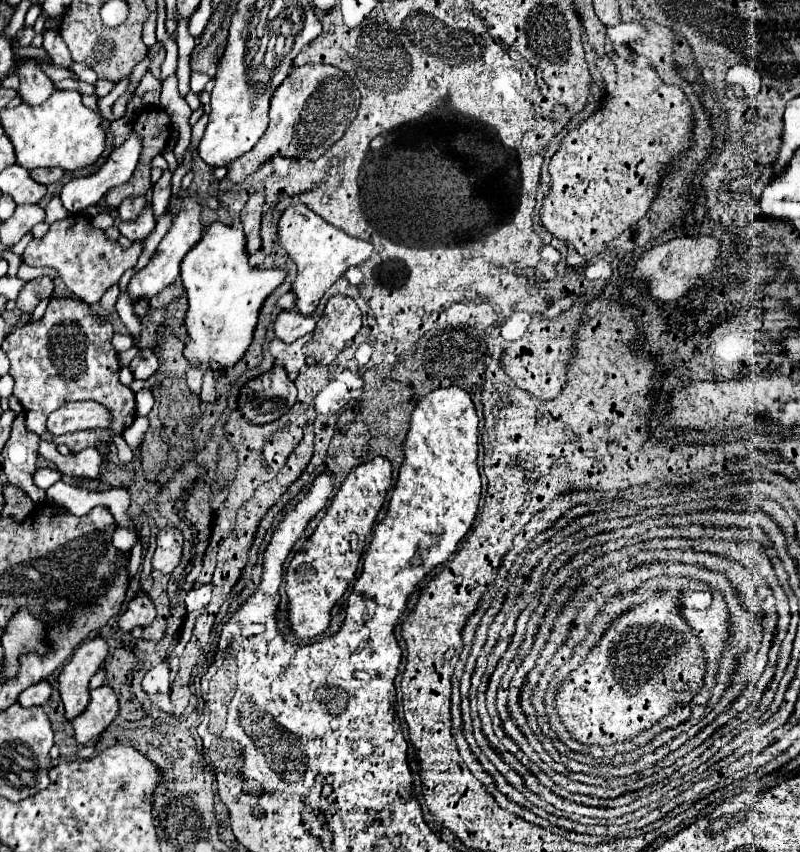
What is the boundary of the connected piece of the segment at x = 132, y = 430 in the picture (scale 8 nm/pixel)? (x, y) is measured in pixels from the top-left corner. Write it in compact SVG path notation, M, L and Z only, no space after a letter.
M137 416L131 426L122 434L124 440L131 449L139 449L149 426L149 420L145 416Z

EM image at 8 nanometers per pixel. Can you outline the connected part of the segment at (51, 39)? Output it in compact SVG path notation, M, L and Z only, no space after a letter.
M45 31L43 49L47 51L47 55L53 59L53 63L55 63L57 67L67 69L67 65L71 63L69 49L67 49L67 45L63 43L63 39L61 39L61 35L59 35L57 31Z

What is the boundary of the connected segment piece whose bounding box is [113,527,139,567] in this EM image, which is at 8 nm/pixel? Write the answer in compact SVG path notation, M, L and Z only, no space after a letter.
M117 527L117 529L115 529L115 533L113 533L113 547L115 547L115 549L119 551L119 555L121 555L121 561L119 561L121 567L127 565L127 563L123 561L123 557L131 553L133 545L137 543L137 539L139 539L139 537L137 537L135 529L127 529L127 527Z

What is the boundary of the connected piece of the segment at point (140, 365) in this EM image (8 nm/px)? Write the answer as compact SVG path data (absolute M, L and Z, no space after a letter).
M139 349L139 353L135 355L135 359L131 361L131 371L133 377L139 381L147 381L159 367L159 361L155 357L155 353L151 349Z

